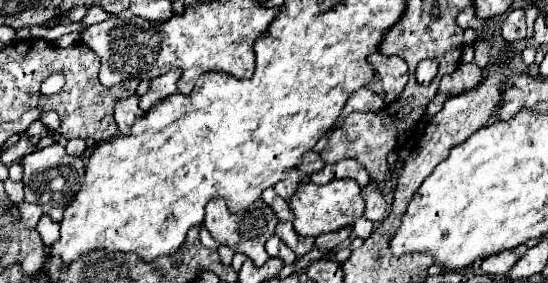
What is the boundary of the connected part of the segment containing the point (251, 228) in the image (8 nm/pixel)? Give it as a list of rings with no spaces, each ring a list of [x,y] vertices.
[[[211,199],[205,207],[205,221],[203,221],[203,225],[207,227],[207,231],[211,233],[211,237],[215,241],[231,247],[237,253],[245,253],[255,263],[255,267],[265,265],[265,261],[269,259],[269,255],[265,251],[265,241],[275,233],[277,223],[279,223],[277,215],[261,199],[255,201],[249,211],[243,209],[243,211],[237,211],[237,213],[231,213],[223,199]]]

